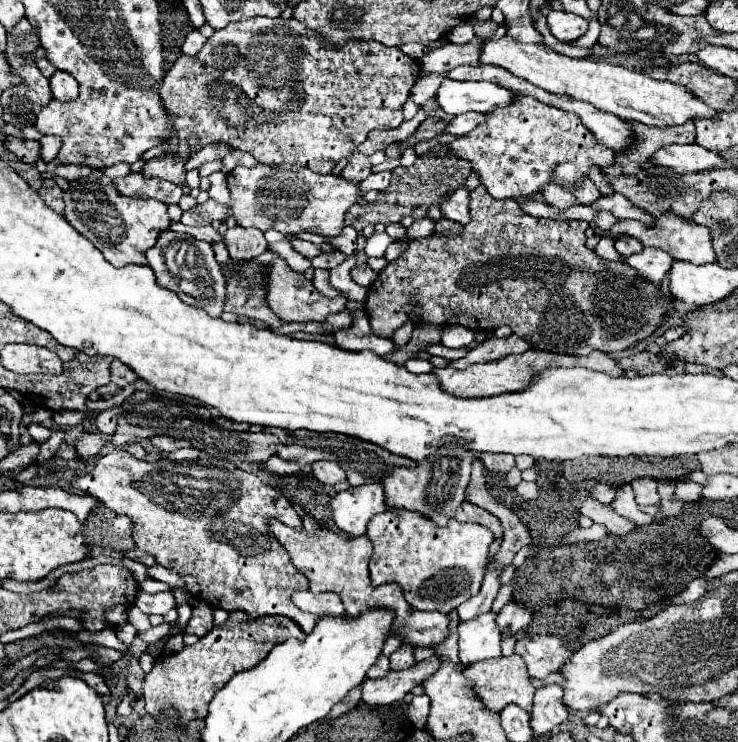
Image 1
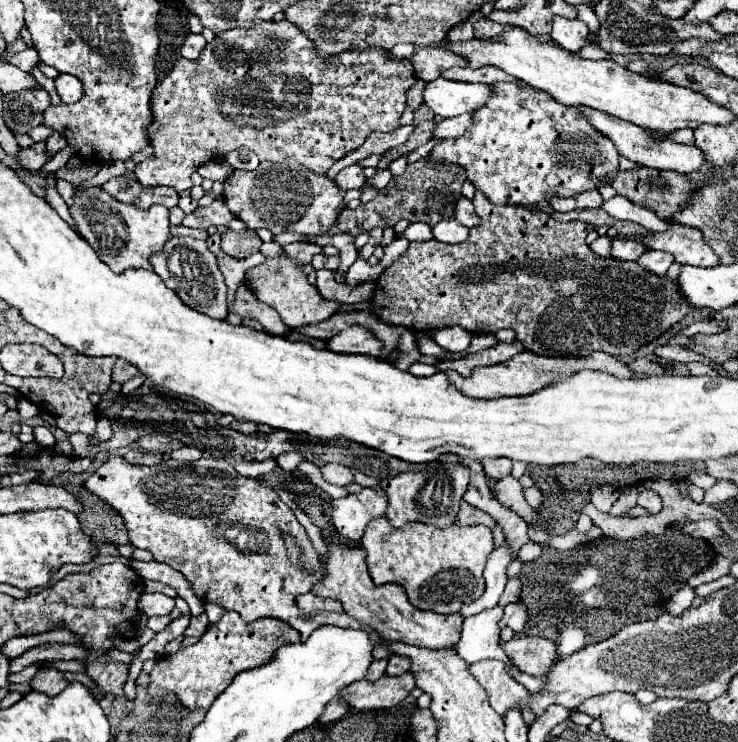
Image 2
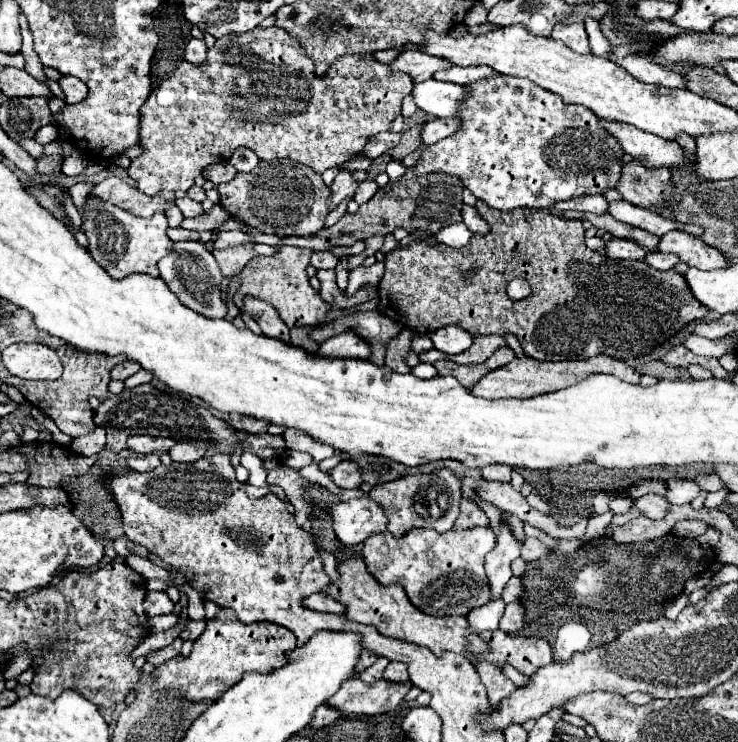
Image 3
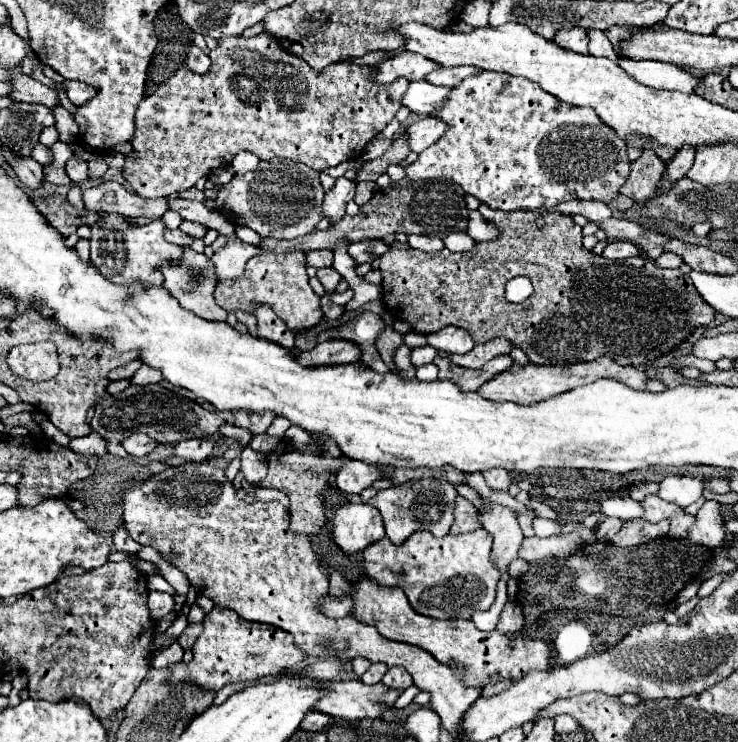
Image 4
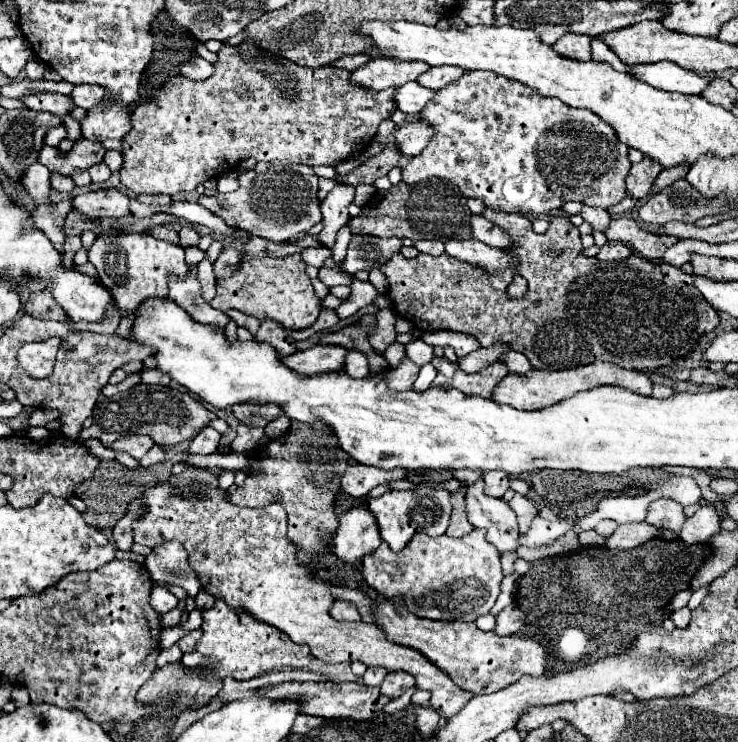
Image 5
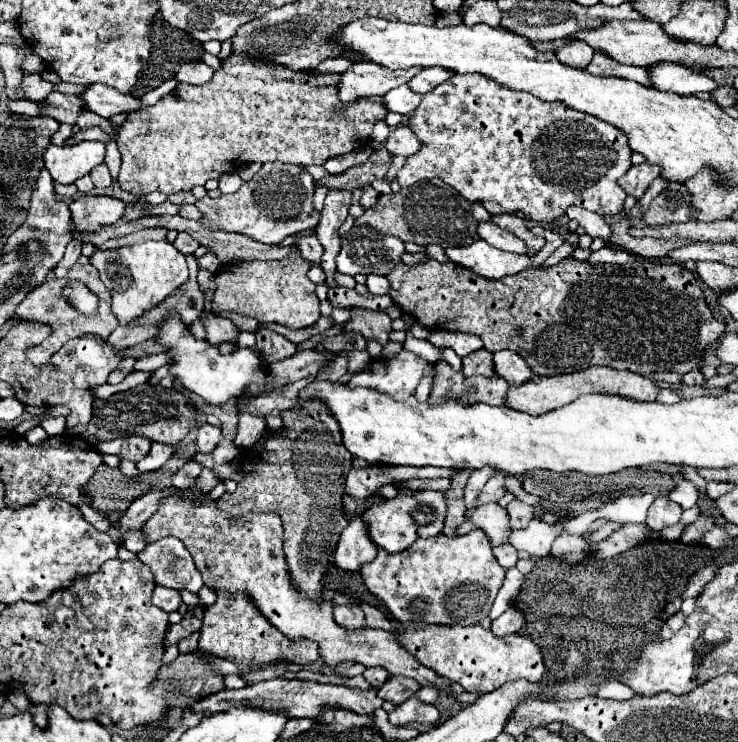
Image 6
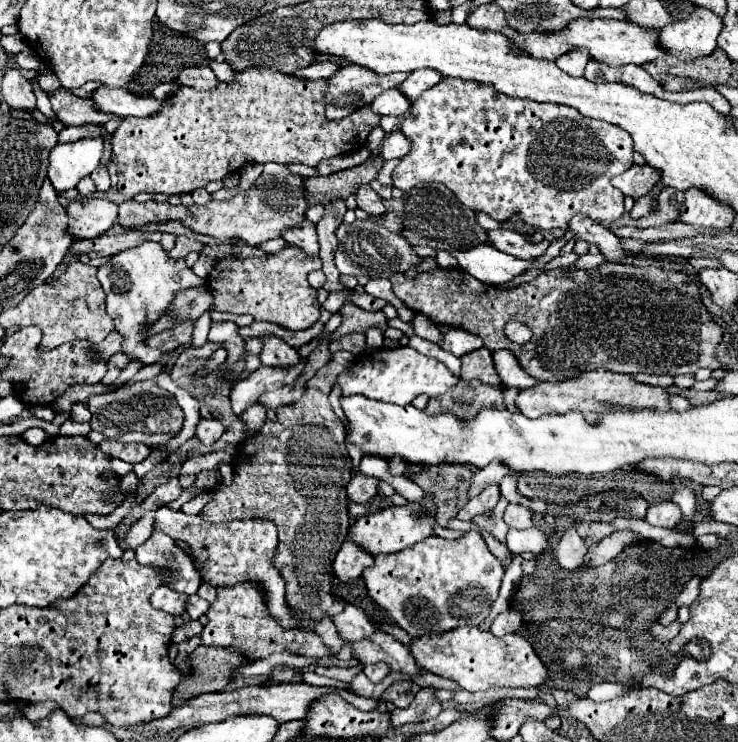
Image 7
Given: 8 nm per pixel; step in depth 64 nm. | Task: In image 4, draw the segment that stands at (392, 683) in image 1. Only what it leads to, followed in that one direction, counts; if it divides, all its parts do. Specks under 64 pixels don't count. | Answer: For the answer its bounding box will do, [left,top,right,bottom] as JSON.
[314,680,402,720]

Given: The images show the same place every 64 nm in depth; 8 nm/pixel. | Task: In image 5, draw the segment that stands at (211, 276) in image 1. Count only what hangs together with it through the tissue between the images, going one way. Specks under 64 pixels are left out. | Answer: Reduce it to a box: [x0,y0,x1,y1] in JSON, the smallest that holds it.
[168,266,230,328]

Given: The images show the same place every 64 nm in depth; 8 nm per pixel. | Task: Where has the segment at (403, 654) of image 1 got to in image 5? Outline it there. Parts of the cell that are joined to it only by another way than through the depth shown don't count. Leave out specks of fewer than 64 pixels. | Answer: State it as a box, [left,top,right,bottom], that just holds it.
[380,670,414,698]

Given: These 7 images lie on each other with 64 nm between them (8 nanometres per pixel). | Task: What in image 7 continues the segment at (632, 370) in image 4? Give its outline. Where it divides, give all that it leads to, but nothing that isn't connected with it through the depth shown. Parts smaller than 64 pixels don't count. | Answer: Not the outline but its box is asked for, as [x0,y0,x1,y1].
[518,368,668,422]

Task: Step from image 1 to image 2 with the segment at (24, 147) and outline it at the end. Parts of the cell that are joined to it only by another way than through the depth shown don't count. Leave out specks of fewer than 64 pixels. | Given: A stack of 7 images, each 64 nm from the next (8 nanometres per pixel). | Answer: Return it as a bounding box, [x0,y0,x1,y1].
[20,142,48,172]

